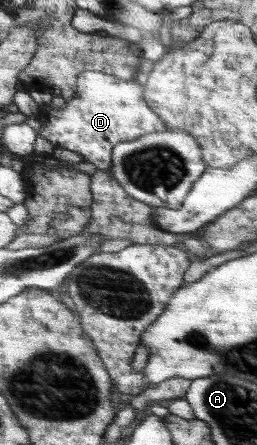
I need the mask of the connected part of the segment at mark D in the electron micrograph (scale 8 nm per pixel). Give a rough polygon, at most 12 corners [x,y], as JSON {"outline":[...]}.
{"outline":[[86,71],[37,132],[111,172],[112,149],[165,123],[135,79]]}

